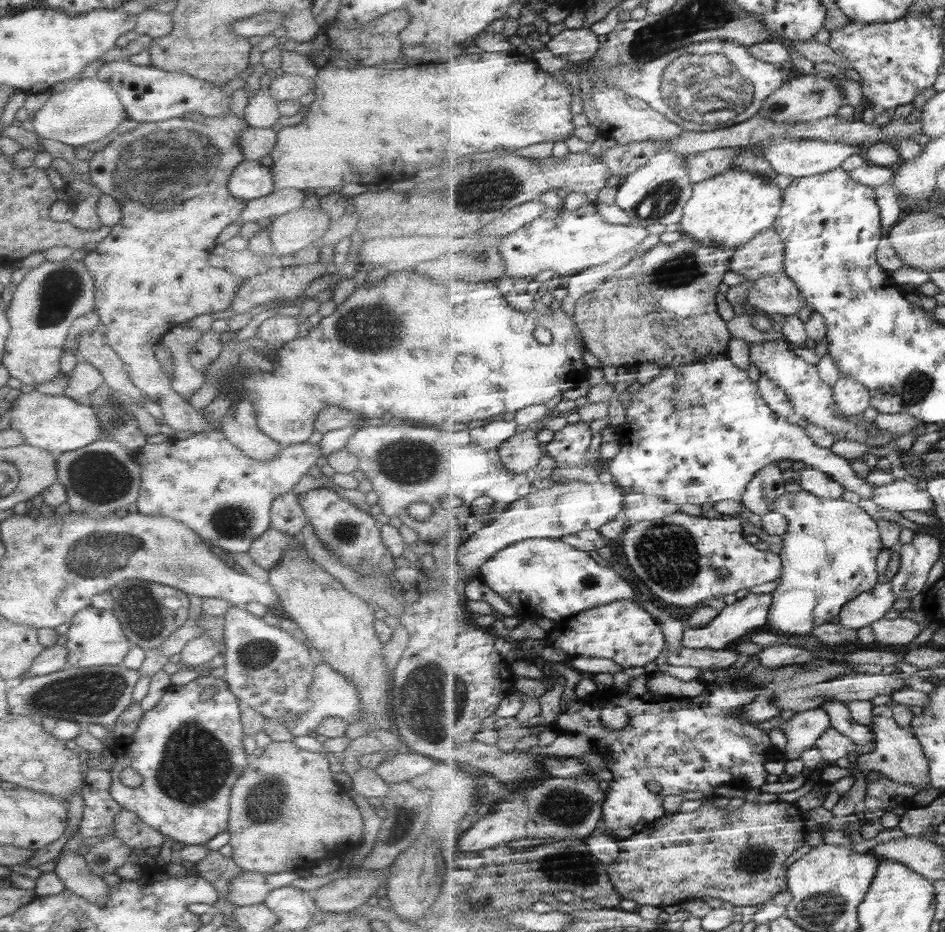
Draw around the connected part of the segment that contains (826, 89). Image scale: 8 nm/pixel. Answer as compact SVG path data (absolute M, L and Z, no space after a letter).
M817 72L801 75L788 80L763 103L759 115L765 118L789 124L812 123L835 116L846 102L841 92L841 82L835 84L831 78L821 78Z

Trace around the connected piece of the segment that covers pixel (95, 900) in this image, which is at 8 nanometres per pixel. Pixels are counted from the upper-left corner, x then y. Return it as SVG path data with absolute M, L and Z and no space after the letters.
M76 832L69 837L52 871L65 889L89 904L101 908L105 904L110 886L105 884L100 877L91 874L87 870L83 857L75 853L75 850L81 846L82 839Z

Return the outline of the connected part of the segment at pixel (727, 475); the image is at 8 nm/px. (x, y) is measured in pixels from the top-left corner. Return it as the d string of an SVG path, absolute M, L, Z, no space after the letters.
M726 354L707 355L691 364L664 367L658 376L633 393L629 404L624 407L624 423L616 430L617 440L622 444L621 452L606 462L606 466L613 481L631 492L655 495L676 505L701 505L724 500L741 503L754 476L772 464L790 460L803 462L807 467L828 474L860 498L874 500L876 486L859 478L848 458L824 449L811 439L806 428L775 412L762 397L758 384L749 378L747 369L742 369Z

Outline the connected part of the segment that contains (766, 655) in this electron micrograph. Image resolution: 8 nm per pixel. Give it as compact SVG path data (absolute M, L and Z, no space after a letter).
M774 645L762 649L758 654L751 656L751 659L758 658L761 667L778 668L795 664L807 664L817 660L811 652L797 648L797 646Z

